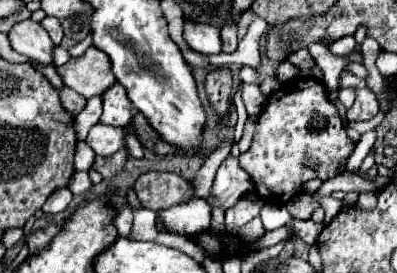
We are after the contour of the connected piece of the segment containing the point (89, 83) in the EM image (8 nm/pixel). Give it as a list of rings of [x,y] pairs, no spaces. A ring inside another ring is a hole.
[[[89,47],[81,57],[69,59],[65,65],[57,67],[57,73],[65,87],[81,93],[87,99],[105,93],[115,83],[109,57],[95,47]]]

